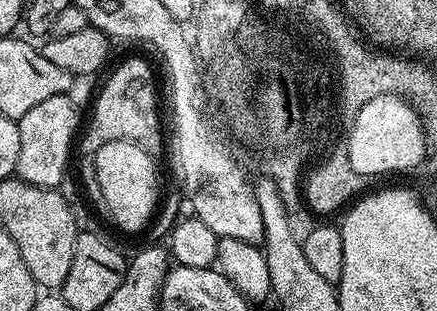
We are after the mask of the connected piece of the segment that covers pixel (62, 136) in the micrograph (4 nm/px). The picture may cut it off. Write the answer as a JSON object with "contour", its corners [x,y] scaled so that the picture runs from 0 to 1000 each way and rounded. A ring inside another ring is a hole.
{"contour":[[[158,302],[110,312],[92,338],[73,338],[55,376],[39,386],[46,428],[46,505],[41,508],[39,572],[85,601],[133,608],[140,576],[156,559],[160,469],[169,460],[169,431],[181,431],[178,357],[160,322]]]}

